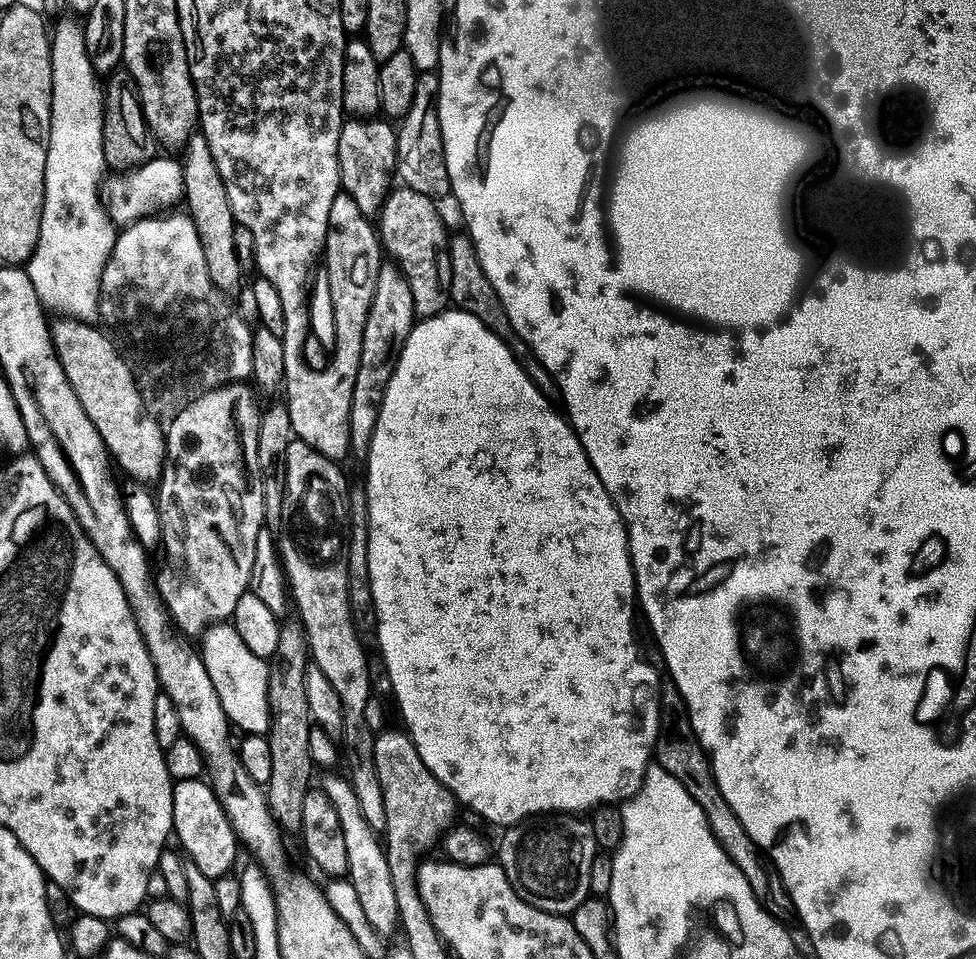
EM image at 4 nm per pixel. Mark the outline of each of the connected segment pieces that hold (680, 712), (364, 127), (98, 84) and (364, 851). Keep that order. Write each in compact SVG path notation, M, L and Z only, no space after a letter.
M675 686L665 687L660 694L660 733L656 739L654 760L655 763L661 764L667 772L674 774L674 778L678 778L678 782L682 782L682 786L686 786L690 798L694 798L694 802L698 802L698 806L702 806L702 814L706 814L706 820L716 841L722 846L722 850L726 850L726 854L732 859L734 866L738 866L738 870L742 870L742 874L746 874L746 882L750 882L750 890L754 890L754 898L758 898L761 906L774 919L781 922L788 922L788 919L791 921L794 916L792 900L787 892L779 887L772 888L774 876L760 847L756 845L754 838L750 838L750 834L746 834L746 826L742 826L738 814L734 814L734 810L730 810L730 802L726 802L726 798L722 798L722 790L718 790L718 782L714 778L712 764L694 734L694 726L690 726L690 714L686 702Z
M348 118L342 126L342 134L338 134L340 187L354 198L358 210L370 218L379 217L384 199L394 184L396 133L397 129L384 118Z
M60 20L50 32L50 74L52 75L52 109L50 110L50 142L46 150L42 230L38 246L26 265L30 282L38 290L45 309L58 308L59 313L76 320L95 321L100 314L102 270L111 258L118 235L117 225L108 217L100 201L100 186L106 175L103 158L102 126L104 125L104 90L101 77L86 54L84 29L72 20Z
M336 774L325 775L328 777L322 781L322 787L326 796L330 798L330 802L333 803L335 812L338 814L338 823L342 825L342 835L346 842L346 866L348 867L346 878L354 886L354 890L358 894L358 903L362 905L362 911L366 913L370 926L374 926L374 930L383 938L390 938L394 934L396 936L400 927L397 895L394 894L393 879L390 878L385 845L372 827L367 825L366 817L362 815L362 809L358 802L358 794L354 794L351 784L348 783L343 775L332 775Z

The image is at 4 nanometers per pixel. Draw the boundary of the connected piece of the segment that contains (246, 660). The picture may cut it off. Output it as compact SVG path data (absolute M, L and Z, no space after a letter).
M231 622L213 625L207 632L203 633L202 641L199 645L199 654L204 659L206 674L210 674L210 682L214 682L214 691L217 692L218 698L222 702L222 710L226 714L229 725L233 729L241 728L241 733L249 736L263 736L269 731L272 725L271 704L268 701L268 678L270 664L265 657L253 654L246 647L246 642L238 638L238 630Z

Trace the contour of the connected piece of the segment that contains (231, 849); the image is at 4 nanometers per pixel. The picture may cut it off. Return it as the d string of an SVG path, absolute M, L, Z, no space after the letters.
M203 779L177 780L173 783L172 831L175 839L180 839L181 846L179 845L179 847L182 849L183 855L192 860L194 866L198 866L198 870L202 870L202 874L206 874L206 878L215 882L220 876L229 875L237 867L236 848L238 849L238 841L236 832L232 829L232 823L228 821L228 815L224 813L224 808L218 802L211 783L205 782Z

